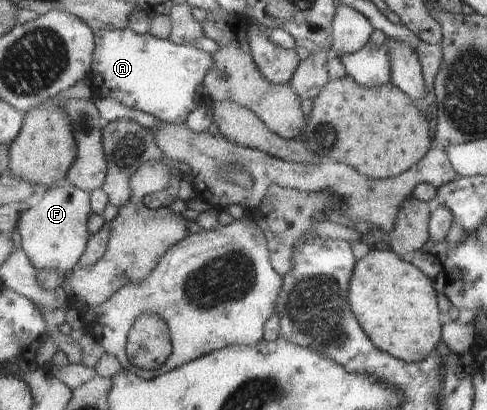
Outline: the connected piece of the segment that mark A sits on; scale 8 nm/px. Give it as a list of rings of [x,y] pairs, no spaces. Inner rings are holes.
[[[130,27],[95,31],[94,61],[89,78],[93,97],[112,98],[176,125],[186,124],[192,111],[198,109],[198,87],[214,67],[212,53],[190,44],[176,45],[152,34],[137,34]]]

